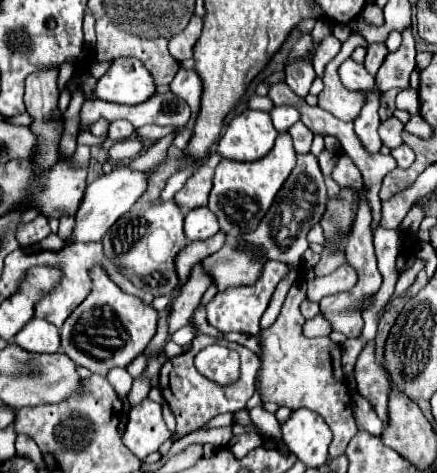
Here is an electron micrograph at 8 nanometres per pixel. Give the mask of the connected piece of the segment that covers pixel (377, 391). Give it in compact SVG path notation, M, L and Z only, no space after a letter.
M369 341L359 353L355 365L357 391L373 405L379 419L387 423L387 393L389 393L389 375L385 367L375 359L375 341Z

